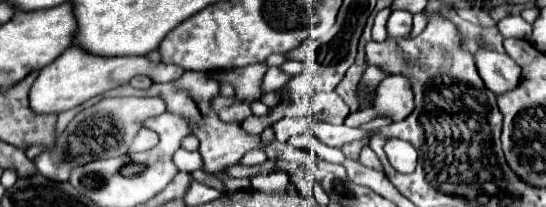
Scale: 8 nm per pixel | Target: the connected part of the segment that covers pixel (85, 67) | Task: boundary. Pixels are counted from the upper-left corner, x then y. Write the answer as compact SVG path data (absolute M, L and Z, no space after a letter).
M71 45L49 67L39 71L39 77L35 79L29 93L29 105L37 115L49 115L49 113L59 115L89 101L95 95L101 95L109 89L129 83L131 77L135 75L147 75L157 83L165 83L179 79L183 73L185 69L181 69L179 65L165 65L165 63L155 65L147 57L95 57Z

